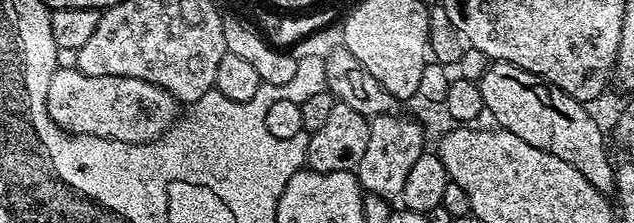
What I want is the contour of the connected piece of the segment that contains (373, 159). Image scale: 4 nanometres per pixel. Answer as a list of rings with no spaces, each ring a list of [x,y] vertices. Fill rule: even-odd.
[[[398,113],[376,115],[370,119],[368,145],[364,148],[364,157],[356,168],[358,184],[366,195],[379,195],[389,201],[401,196],[408,172],[424,150],[422,127],[414,119],[401,119]]]

